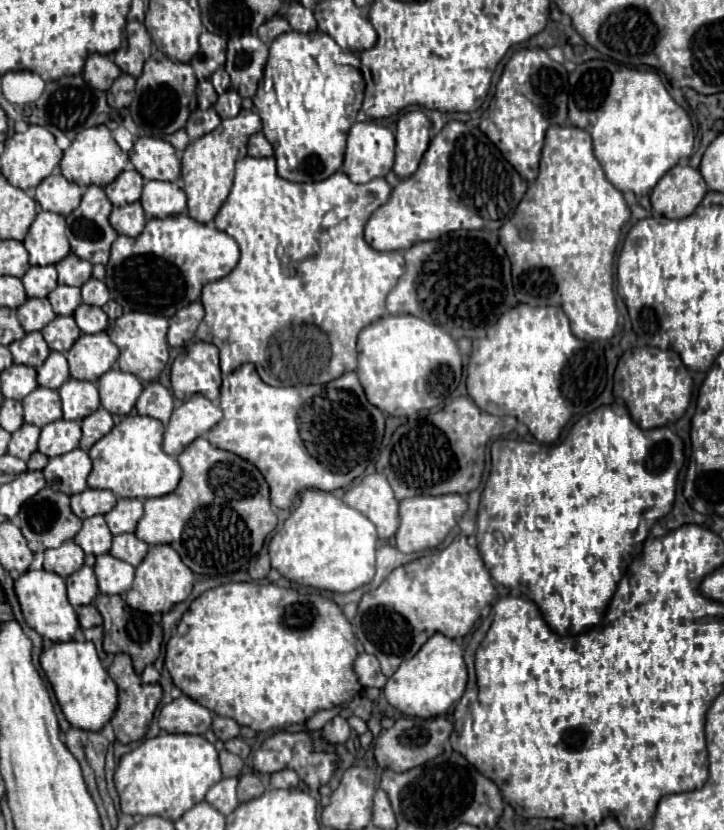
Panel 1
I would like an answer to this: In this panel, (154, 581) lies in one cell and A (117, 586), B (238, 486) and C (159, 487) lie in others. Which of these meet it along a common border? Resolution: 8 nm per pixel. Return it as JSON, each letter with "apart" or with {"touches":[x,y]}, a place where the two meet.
{"A":{"touches":[132,582]},"B":{"touches":[177,553]},"C":"apart"}

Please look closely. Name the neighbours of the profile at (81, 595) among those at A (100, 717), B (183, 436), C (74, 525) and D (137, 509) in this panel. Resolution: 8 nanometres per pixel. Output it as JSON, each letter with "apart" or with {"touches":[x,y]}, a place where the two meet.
{"A":"apart","B":"apart","C":"apart","D":"apart"}

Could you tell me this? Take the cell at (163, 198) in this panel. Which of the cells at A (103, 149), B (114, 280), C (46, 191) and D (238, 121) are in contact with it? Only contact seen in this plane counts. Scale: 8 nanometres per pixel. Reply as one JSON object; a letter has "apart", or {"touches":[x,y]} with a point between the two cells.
{"A":"apart","B":{"touches":[166,216]},"C":"apart","D":{"touches":[185,194]}}

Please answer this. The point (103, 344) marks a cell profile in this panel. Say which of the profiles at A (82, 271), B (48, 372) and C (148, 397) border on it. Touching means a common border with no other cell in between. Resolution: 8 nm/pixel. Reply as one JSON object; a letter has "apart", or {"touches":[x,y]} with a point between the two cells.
{"A":"apart","B":{"touches":[68,364]},"C":"apart"}

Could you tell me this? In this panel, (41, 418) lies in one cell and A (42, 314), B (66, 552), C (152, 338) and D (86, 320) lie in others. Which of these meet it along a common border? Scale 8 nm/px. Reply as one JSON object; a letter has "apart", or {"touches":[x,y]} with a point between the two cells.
{"A":"apart","B":"apart","C":"apart","D":"apart"}

